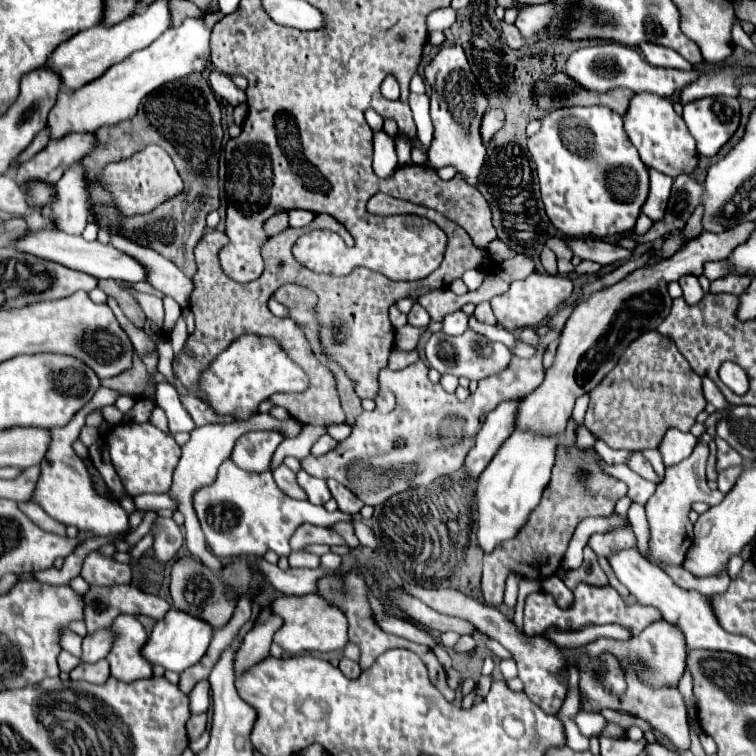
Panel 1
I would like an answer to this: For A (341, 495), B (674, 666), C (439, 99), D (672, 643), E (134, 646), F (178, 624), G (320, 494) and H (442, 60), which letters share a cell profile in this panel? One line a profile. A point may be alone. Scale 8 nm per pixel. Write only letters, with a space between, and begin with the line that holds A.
A
B D
C H
E
F
G

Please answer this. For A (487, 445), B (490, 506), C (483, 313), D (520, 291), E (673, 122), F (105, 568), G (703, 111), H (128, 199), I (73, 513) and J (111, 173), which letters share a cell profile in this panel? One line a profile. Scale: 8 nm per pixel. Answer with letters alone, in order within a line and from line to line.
A
B
C
D
E
F
G
H J
I

